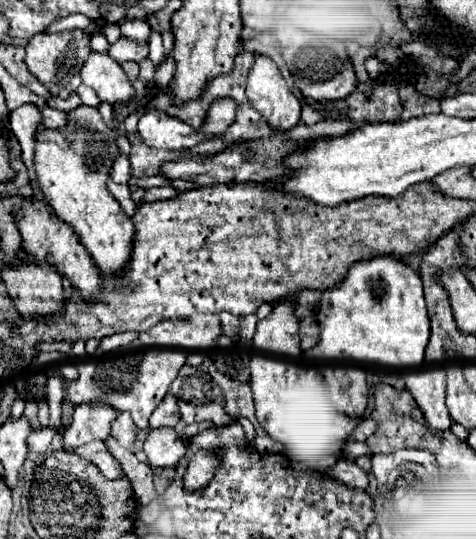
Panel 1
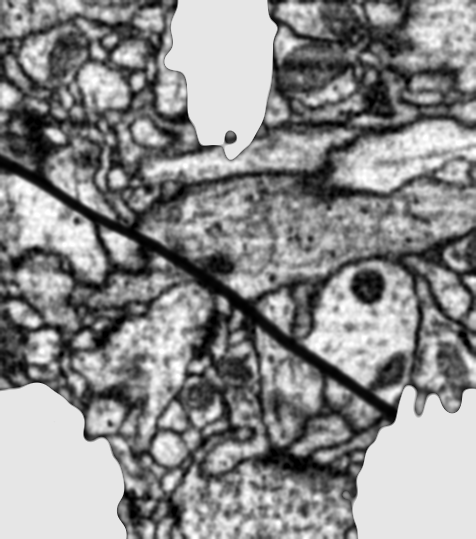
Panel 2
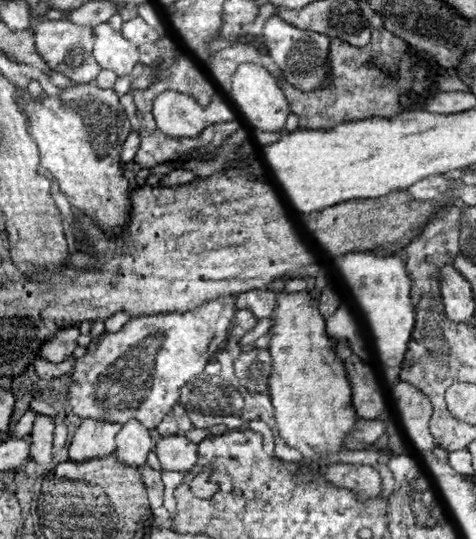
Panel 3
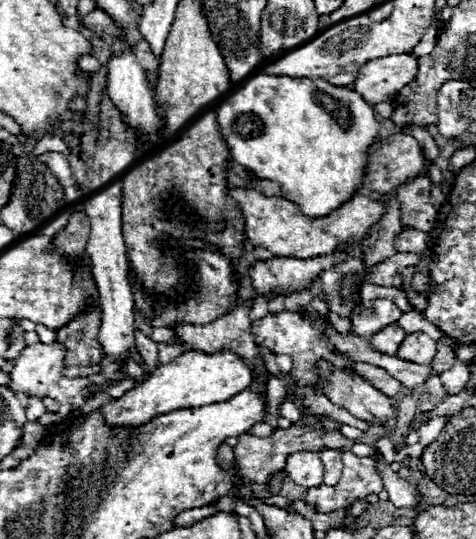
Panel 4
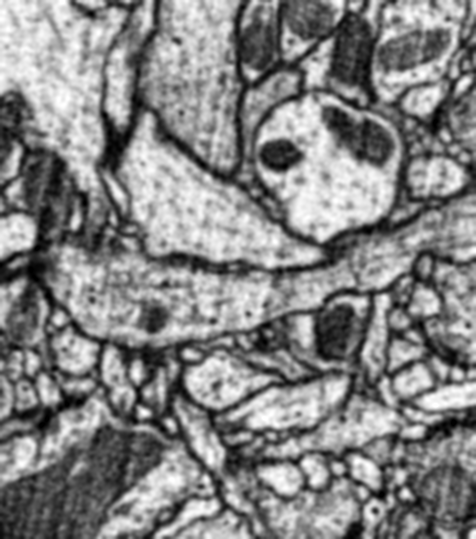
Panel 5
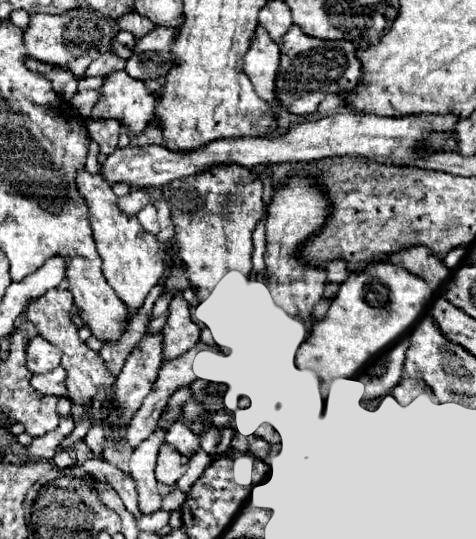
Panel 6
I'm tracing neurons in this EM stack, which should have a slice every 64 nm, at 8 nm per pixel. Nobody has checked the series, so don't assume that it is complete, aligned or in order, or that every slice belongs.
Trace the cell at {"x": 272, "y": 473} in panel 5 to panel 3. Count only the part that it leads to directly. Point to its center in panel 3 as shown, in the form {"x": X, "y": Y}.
{"x": 59, "y": 349}

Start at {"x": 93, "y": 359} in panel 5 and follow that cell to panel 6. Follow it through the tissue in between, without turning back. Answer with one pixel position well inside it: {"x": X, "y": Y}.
{"x": 125, "y": 99}

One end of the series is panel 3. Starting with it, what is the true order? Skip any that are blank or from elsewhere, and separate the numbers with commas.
3, 1, 2, 4, 6, 5

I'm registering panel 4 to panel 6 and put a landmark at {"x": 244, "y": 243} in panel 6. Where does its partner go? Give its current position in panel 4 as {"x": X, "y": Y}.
{"x": 199, "y": 260}

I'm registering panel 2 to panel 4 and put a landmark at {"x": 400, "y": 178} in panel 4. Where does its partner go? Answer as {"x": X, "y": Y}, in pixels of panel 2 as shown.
{"x": 339, "y": 418}

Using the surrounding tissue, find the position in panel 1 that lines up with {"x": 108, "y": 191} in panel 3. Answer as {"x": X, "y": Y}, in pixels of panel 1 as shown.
{"x": 101, "y": 210}

